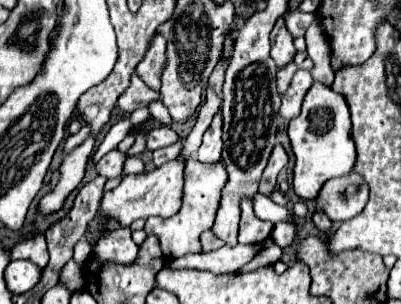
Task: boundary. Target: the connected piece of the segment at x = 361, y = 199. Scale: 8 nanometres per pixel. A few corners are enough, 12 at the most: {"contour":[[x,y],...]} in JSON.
{"contour":[[360,174],[328,180],[314,204],[332,222],[358,216],[368,202]]}

